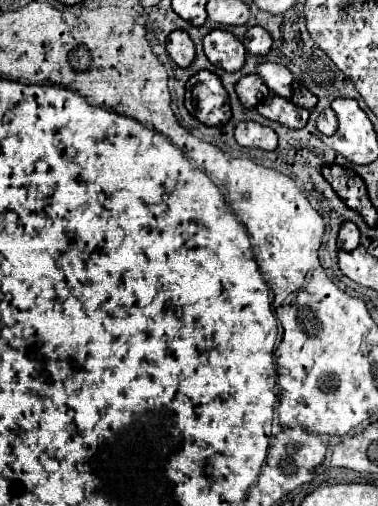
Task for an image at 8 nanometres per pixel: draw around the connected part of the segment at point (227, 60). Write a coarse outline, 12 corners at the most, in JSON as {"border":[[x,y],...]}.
{"border":[[229,31],[205,35],[203,49],[215,67],[243,69],[247,51]]}

